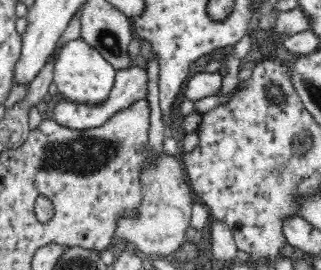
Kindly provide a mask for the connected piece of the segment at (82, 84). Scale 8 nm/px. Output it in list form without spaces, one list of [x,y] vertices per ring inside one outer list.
[[[79,37],[69,41],[60,49],[53,68],[53,81],[65,100],[92,105],[107,100],[117,72],[107,60],[103,59],[103,55],[99,54],[95,47]]]

